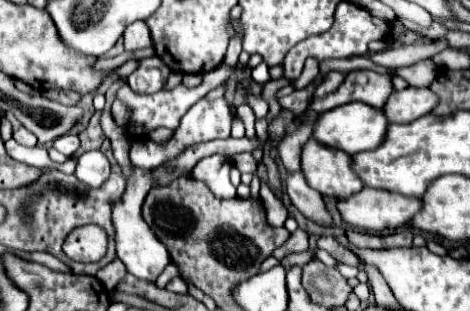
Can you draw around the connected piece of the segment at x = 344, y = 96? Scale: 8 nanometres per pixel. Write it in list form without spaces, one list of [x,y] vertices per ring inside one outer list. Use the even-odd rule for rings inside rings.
[[[367,69],[365,71],[351,71],[345,77],[343,85],[335,93],[327,95],[325,99],[313,99],[311,107],[317,113],[325,113],[325,111],[331,111],[339,105],[345,105],[351,101],[361,101],[361,103],[381,109],[391,93],[393,93],[391,75],[375,73],[375,71],[367,71]]]

